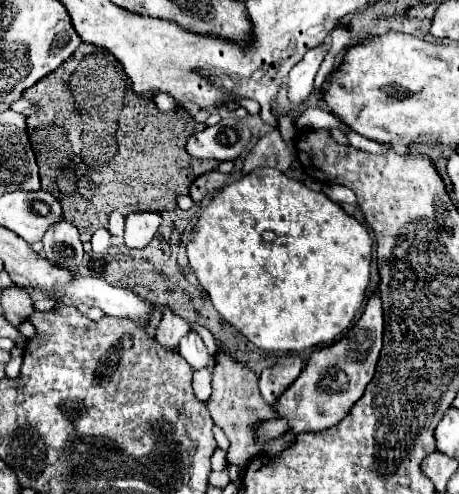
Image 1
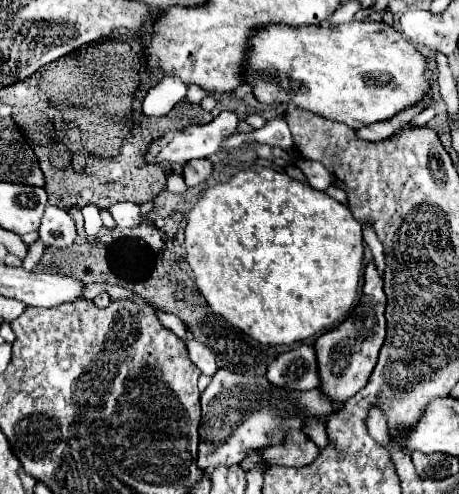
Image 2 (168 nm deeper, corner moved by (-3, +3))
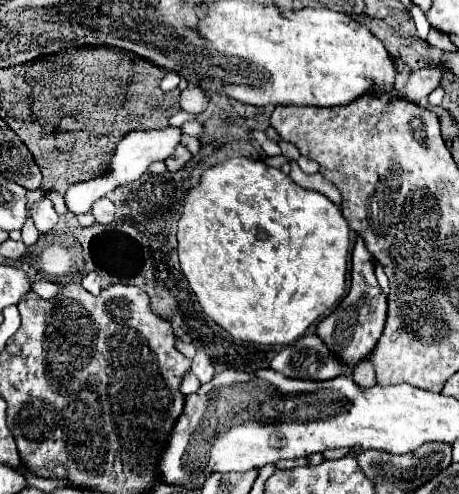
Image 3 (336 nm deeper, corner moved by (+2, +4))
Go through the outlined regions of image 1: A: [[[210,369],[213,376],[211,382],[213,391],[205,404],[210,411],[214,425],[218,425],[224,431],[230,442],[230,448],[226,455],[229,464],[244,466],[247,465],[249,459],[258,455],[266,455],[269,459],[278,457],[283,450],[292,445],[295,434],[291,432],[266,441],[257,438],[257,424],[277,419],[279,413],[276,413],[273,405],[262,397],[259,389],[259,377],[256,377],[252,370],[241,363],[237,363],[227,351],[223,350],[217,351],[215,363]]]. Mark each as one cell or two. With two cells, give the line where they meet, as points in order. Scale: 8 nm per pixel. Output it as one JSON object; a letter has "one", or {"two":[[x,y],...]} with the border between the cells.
{"A":"one"}

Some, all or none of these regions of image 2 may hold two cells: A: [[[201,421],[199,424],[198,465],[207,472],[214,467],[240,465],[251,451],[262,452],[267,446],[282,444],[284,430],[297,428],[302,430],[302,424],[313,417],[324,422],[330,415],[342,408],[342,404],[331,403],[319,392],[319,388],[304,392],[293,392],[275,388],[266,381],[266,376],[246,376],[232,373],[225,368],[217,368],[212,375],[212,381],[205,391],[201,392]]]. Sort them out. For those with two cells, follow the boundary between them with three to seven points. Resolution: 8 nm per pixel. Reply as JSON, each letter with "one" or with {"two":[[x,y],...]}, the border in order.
{"A":"one"}

